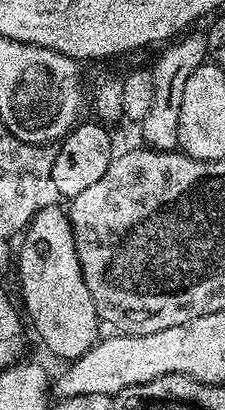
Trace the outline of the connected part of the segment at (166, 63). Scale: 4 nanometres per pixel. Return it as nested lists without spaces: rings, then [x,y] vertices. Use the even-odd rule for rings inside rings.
[[[185,33],[175,40],[169,41],[164,50],[156,58],[156,63],[150,66],[154,80],[154,97],[150,109],[144,119],[138,123],[138,130],[144,137],[143,145],[155,151],[171,150],[178,147],[178,116],[182,109],[182,92],[186,89],[186,80],[190,80],[190,72],[198,68],[209,57],[207,40],[203,33]]]

